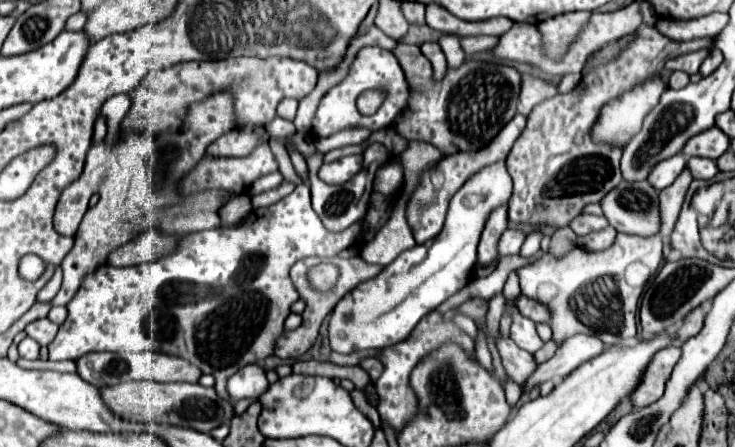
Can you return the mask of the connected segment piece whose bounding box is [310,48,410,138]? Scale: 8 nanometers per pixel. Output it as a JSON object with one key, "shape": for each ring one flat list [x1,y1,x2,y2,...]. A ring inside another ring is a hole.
{"shape":[[362,48,356,54,346,78,338,86,330,88,326,96,320,100,320,106,312,120,310,134,316,138,326,138,336,130,342,130,344,126,368,126,370,130,388,128,396,120,396,116,408,106,408,96,410,96,410,86,404,78,404,70,400,68,396,56,384,48],[370,88,386,88,386,100,374,116,362,116,360,112,356,112,356,98,360,92]]}

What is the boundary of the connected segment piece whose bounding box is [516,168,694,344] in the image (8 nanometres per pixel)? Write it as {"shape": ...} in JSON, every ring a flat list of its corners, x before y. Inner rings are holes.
{"shape":[[684,168,674,184,660,192,660,212,664,218,664,230,660,236,640,238,630,234,618,234,614,246,604,252,586,252,576,248,562,260,544,254,538,262,516,270,522,294,552,306,552,340,562,344,566,338,584,332,600,338,604,344,616,344,620,340,636,336,638,298,644,290,646,280,660,268,662,238,670,236,692,180,694,178,690,170]]}

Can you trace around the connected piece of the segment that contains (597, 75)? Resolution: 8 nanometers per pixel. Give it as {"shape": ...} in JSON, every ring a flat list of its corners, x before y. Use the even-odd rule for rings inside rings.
{"shape":[[644,24,636,32,638,32,636,40,620,54,618,60,614,60,612,64,608,64,602,70,596,70,596,72,592,72,588,76,582,76,580,84,572,92,556,94,548,102,542,102,540,106,536,106,536,110,532,110,532,114,528,116,528,124,526,124,524,132,520,134,520,138,516,140,514,148,510,150,510,154,506,158,508,174,514,180,514,190,512,190,512,198,510,198,510,204,508,204,508,220,510,222,514,222,514,224,530,224,530,226,564,228,576,216,580,216,582,210,588,204,602,202,602,198,610,190,614,190,622,180,622,176,620,176,620,154,622,154,622,150,620,150,620,146,600,144,600,142,592,140,590,132,592,132,594,122,598,120,600,110,610,100,620,98,624,92,634,90,640,82,660,76,660,72,662,72,662,68,664,68,668,58,676,58,676,56,694,52,694,50,700,50,700,48,710,48,708,42,712,42,710,38,692,40,692,42,674,42,674,40,662,36,654,26,644,26]]}

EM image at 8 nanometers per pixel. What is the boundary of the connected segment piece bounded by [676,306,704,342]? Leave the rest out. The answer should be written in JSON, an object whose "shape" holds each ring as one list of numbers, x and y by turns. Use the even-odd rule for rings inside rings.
{"shape":[[698,306,698,308,694,308,694,310,686,316,682,328,676,332,676,340,678,340,678,342,684,342,684,340,688,340,690,336,696,336,696,334,702,330,702,326,704,326,704,310,702,310,702,306]]}

